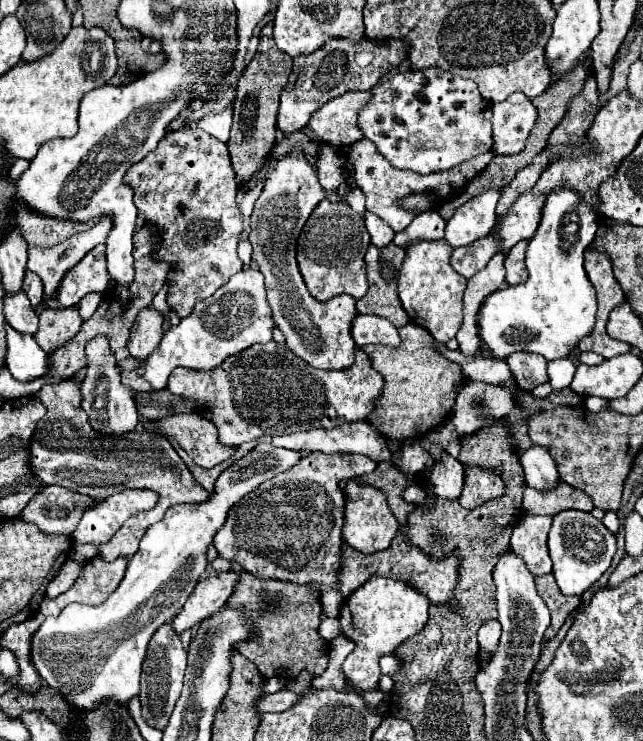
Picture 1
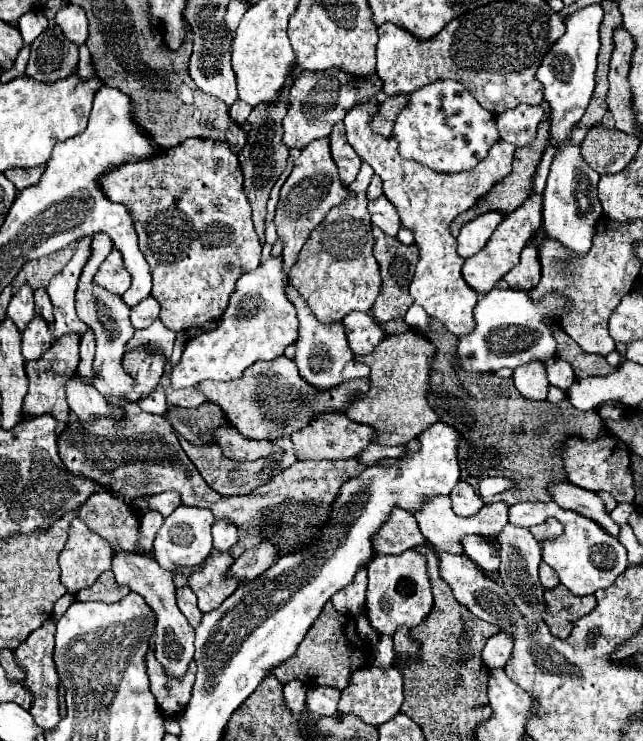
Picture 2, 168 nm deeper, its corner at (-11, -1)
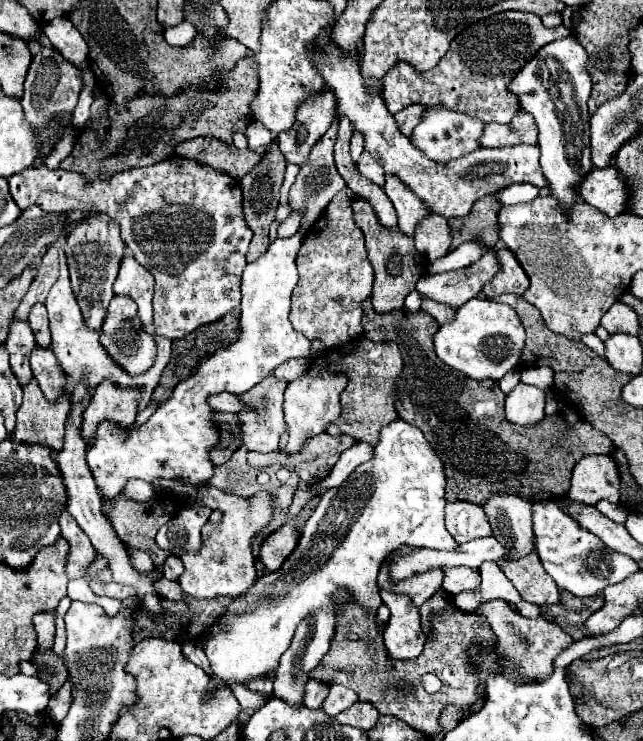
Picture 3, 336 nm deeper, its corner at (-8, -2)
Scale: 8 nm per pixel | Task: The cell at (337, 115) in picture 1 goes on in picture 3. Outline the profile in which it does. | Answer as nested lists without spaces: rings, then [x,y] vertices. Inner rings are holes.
[[[412,104],[412,108],[404,108],[404,110],[400,110],[398,114],[394,114],[400,132],[402,132],[404,136],[412,136],[412,130],[416,128],[416,124],[418,124],[420,118],[424,116],[424,112],[426,112],[424,106]]]

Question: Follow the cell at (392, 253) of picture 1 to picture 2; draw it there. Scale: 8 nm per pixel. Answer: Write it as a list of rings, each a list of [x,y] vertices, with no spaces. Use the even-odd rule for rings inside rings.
[[[373,227],[373,237],[375,237],[375,259],[381,267],[381,279],[383,279],[383,285],[381,285],[381,293],[371,309],[371,315],[379,321],[379,323],[385,323],[385,321],[393,321],[393,319],[403,319],[407,309],[413,305],[413,299],[409,295],[409,283],[413,279],[413,271],[415,271],[415,263],[419,261],[419,247],[413,245],[403,245],[397,237],[389,237],[385,235],[383,231],[379,231],[379,227]]]

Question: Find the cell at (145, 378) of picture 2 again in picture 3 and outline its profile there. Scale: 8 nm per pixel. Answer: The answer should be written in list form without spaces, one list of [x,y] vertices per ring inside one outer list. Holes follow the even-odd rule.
[[[100,384],[100,388],[94,390],[88,408],[84,410],[84,420],[80,428],[80,438],[84,440],[86,448],[94,446],[96,428],[106,420],[116,422],[120,428],[130,428],[138,412],[138,396],[138,390],[120,390],[112,388],[112,384]]]

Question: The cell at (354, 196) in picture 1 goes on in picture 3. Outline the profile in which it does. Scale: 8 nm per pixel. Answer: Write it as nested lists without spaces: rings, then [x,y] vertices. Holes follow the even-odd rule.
[[[362,152],[360,160],[358,160],[358,172],[364,174],[366,178],[370,178],[372,182],[376,182],[378,186],[384,186],[384,170],[382,170],[382,164],[372,158],[368,152]]]

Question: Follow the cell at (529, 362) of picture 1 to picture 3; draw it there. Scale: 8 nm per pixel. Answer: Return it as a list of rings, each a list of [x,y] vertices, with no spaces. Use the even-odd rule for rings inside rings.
[[[518,384],[506,396],[506,418],[516,426],[534,426],[544,418],[546,392],[528,384]]]

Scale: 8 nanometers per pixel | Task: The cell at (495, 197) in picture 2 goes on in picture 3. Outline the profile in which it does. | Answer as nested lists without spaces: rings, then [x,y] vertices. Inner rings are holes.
[[[492,194],[478,200],[470,214],[464,218],[450,218],[448,224],[452,228],[452,246],[450,250],[456,250],[460,244],[480,238],[484,248],[494,248],[498,242],[496,236],[496,212],[500,210],[500,204]]]

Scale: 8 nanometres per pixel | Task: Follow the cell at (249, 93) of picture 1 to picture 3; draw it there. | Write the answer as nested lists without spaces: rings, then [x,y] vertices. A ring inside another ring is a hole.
[[[272,142],[270,150],[264,154],[264,160],[256,166],[256,172],[250,172],[248,176],[244,176],[244,180],[240,180],[242,194],[244,194],[244,216],[246,216],[250,230],[254,232],[254,238],[252,238],[252,244],[250,244],[250,250],[246,256],[248,262],[258,260],[270,246],[268,228],[274,222],[274,214],[278,208],[278,200],[280,200],[280,186],[284,182],[284,172],[286,172],[286,160],[284,160],[284,156],[280,156],[276,142]]]

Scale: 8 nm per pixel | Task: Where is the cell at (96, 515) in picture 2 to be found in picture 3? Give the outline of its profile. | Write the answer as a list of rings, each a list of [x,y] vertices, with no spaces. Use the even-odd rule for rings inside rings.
[[[154,492],[154,496],[150,498],[150,502],[138,502],[138,500],[126,500],[124,496],[118,496],[112,504],[108,504],[108,502],[104,502],[102,504],[102,508],[104,508],[104,512],[108,512],[108,516],[110,516],[110,522],[112,522],[112,526],[114,526],[114,530],[116,530],[116,534],[120,536],[120,540],[122,542],[126,542],[126,544],[130,544],[130,546],[134,546],[134,548],[144,548],[144,550],[148,550],[148,554],[152,556],[152,560],[154,560],[154,564],[160,568],[164,562],[166,562],[166,558],[170,556],[170,552],[168,550],[162,550],[162,548],[158,548],[158,544],[156,544],[156,532],[160,530],[160,526],[162,524],[166,524],[174,514],[168,514],[166,510],[164,510],[164,502],[174,502],[174,506],[176,506],[176,510],[180,510],[180,508],[184,508],[184,500],[180,502],[180,498],[178,496],[174,496],[174,494],[164,494],[164,492]]]

